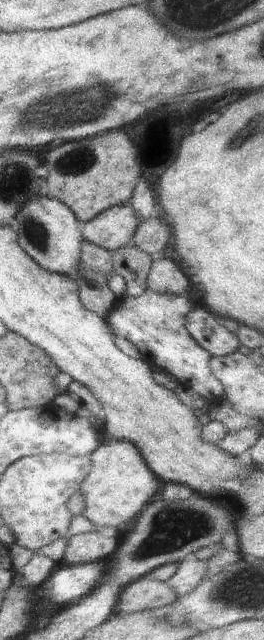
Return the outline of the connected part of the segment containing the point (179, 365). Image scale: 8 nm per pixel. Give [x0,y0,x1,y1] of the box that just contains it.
[105,289,224,406]

